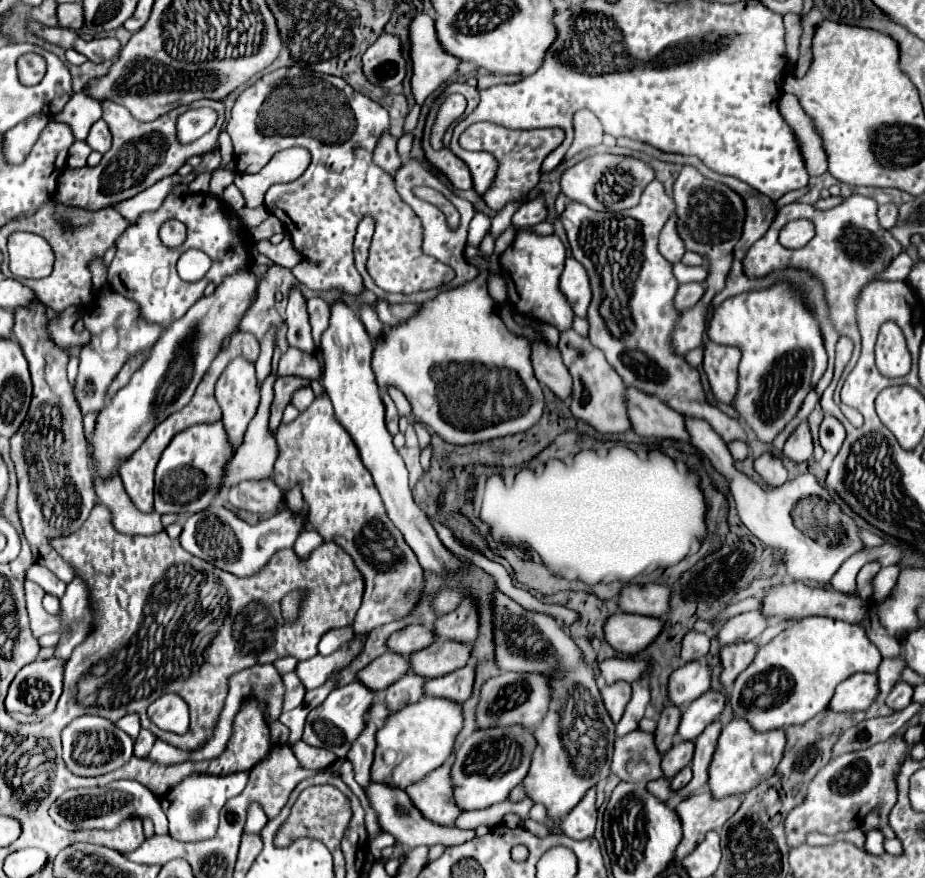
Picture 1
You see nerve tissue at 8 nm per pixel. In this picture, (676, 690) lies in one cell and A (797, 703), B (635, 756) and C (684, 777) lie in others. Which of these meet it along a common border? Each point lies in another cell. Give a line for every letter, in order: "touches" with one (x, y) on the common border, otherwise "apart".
A: apart
B: apart
C: apart

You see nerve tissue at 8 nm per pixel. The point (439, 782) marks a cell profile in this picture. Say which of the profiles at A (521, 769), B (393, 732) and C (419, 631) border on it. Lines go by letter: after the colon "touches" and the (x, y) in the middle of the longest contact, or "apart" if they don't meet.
A: touches (454, 789)
B: touches (427, 776)
C: apart

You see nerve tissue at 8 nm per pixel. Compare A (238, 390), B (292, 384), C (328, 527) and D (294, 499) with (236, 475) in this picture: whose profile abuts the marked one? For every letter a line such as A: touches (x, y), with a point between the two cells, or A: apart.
A: touches (252, 417)
B: touches (270, 406)
C: touches (278, 452)
D: apart

